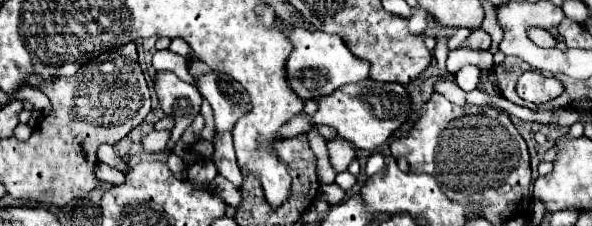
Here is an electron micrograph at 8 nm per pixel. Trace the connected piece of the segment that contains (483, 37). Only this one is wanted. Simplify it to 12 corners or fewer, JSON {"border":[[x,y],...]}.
{"border":[[474,30],[462,46],[486,50],[492,44],[490,34]]}

